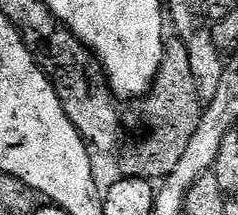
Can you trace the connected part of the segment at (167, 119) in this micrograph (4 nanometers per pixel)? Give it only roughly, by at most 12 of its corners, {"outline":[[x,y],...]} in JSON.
{"outline":[[166,47],[147,93],[153,133],[121,175],[161,182],[179,166],[203,103],[187,48]]}

